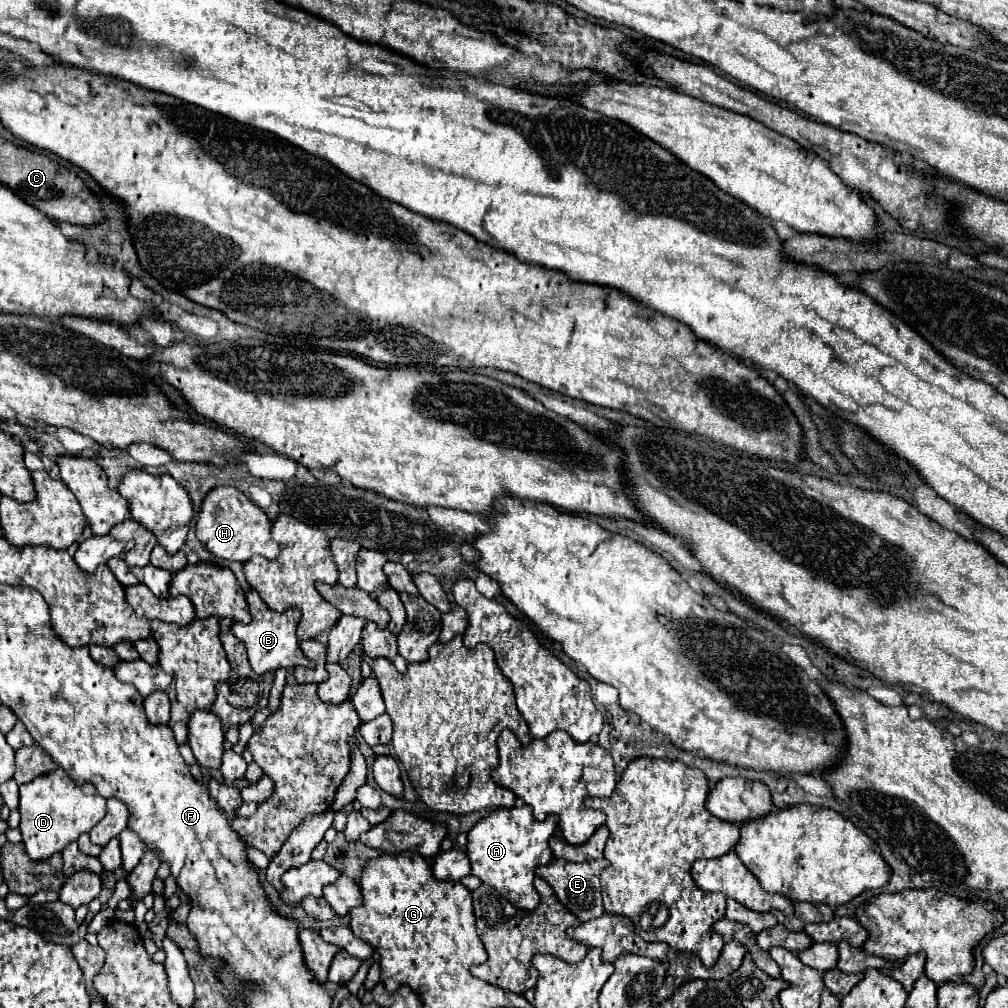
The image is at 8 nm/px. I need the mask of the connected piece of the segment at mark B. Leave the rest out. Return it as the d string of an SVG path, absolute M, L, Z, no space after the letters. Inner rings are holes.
M248 592L246 594L248 606L250 606L250 616L252 622L250 624L242 624L242 622L234 622L232 624L232 634L246 646L248 652L248 662L252 666L252 670L262 676L264 672L274 672L278 668L294 668L294 666L310 666L308 658L304 656L302 660L302 650L300 650L300 642L296 638L296 628L300 622L300 612L296 610L286 610L286 612L272 612L268 610L268 606L264 606L264 602L260 600L258 592Z

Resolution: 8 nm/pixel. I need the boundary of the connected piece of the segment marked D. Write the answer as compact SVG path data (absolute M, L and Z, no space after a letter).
M58 768L36 780L20 786L20 832L24 850L32 860L48 860L52 854L62 852L64 846L78 840L80 834L90 832L96 822L106 814L106 800L86 784L84 788L72 784L70 776Z

